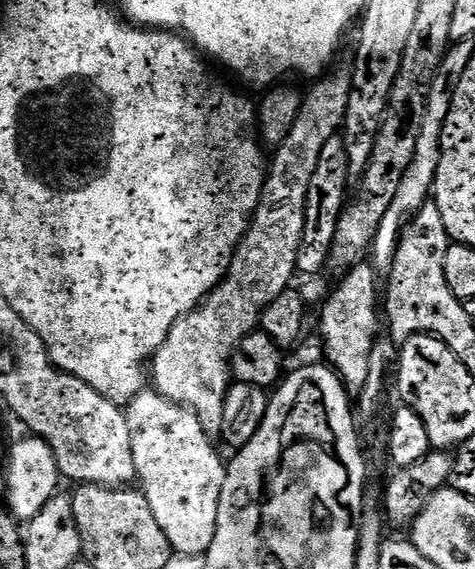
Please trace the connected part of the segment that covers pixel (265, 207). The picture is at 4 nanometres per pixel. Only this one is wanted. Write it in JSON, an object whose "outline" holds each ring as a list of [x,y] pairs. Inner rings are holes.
{"outline":[[[328,71],[326,75],[312,83],[315,85],[311,89],[306,89],[303,105],[296,121],[293,122],[292,130],[289,130],[288,137],[274,151],[272,162],[270,159],[251,225],[234,252],[234,258],[230,262],[225,278],[207,295],[204,303],[173,324],[169,334],[166,335],[165,342],[151,359],[151,367],[153,366],[151,382],[154,390],[171,402],[188,406],[210,436],[220,435],[223,430],[224,400],[233,382],[230,367],[236,346],[244,337],[256,331],[266,307],[292,285],[291,280],[297,274],[296,260],[300,252],[301,234],[304,233],[309,184],[312,182],[314,171],[317,170],[322,147],[329,138],[338,135],[342,129],[349,106],[350,71],[335,71]]]}

